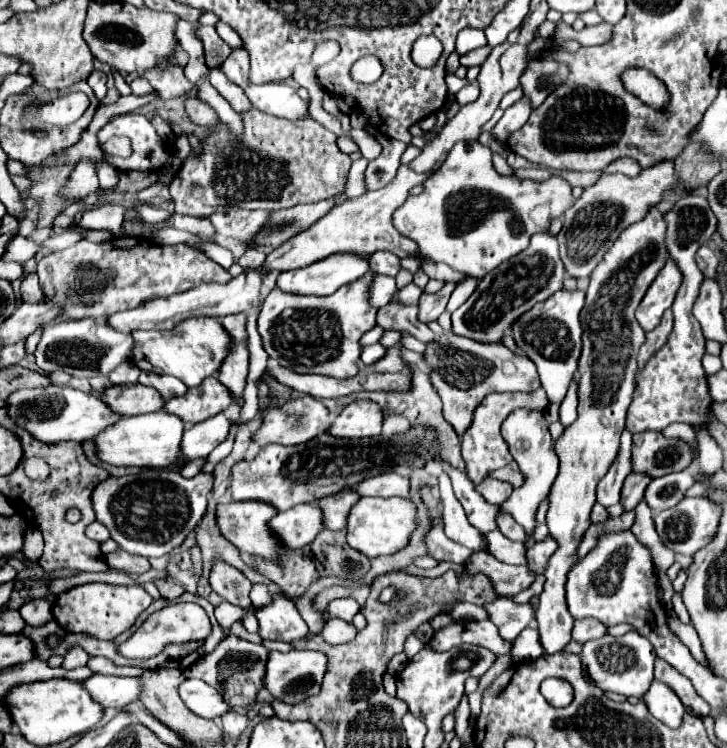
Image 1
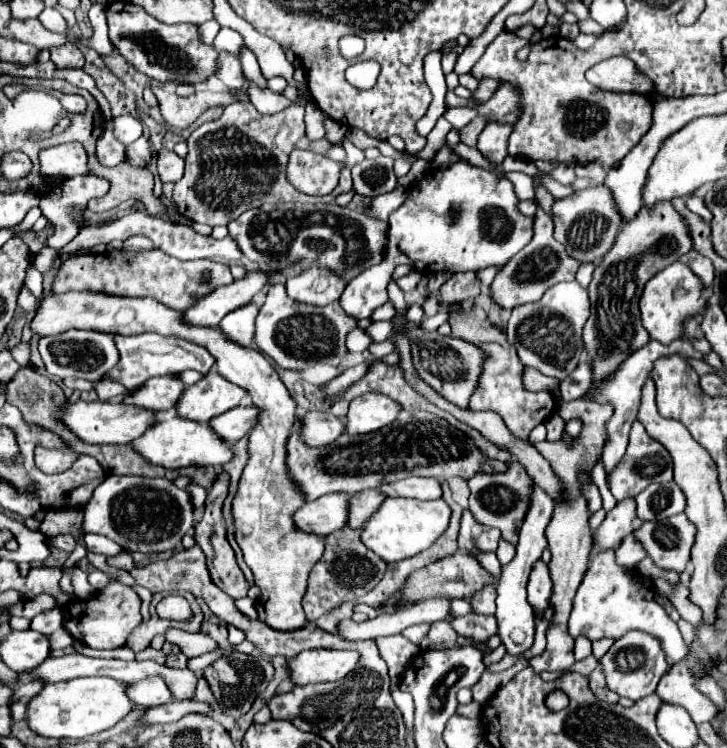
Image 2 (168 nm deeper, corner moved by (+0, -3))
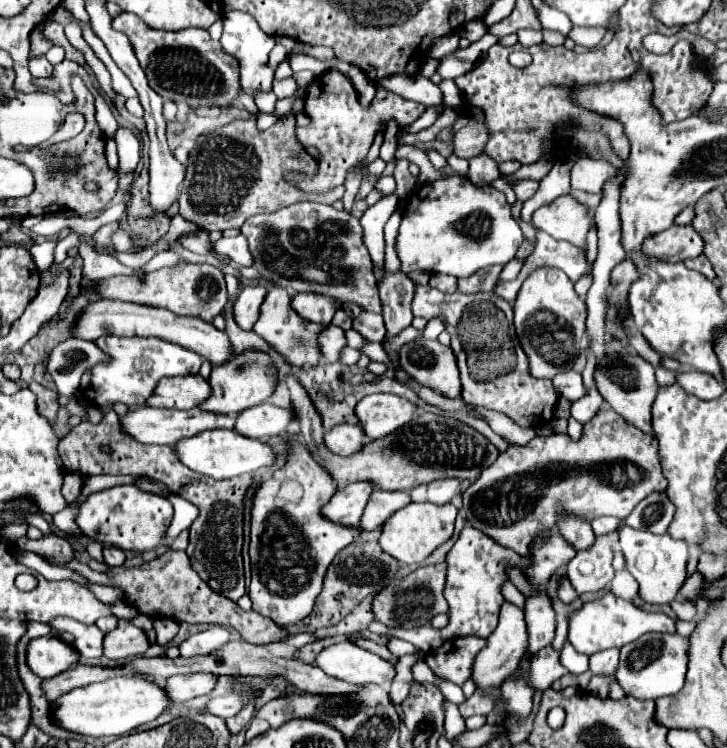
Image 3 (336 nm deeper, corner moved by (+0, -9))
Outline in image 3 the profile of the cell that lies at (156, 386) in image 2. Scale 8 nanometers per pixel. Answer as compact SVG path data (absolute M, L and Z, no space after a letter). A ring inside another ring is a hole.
M201 375L167 377L155 387L155 393L147 399L149 407L191 409L201 405L209 395L209 383Z

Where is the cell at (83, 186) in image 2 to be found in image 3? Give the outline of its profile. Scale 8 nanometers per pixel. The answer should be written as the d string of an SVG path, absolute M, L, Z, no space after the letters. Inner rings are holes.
M43 241L31 247L31 255L41 271L53 263L53 249L55 249L55 241Z

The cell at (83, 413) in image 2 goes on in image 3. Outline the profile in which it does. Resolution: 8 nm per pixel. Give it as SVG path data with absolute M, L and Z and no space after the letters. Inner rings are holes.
M137 407L137 409L129 409L123 417L119 417L119 429L127 435L131 435L133 439L137 439L139 443L147 443L147 445L173 445L183 437L191 437L197 435L199 431L205 429L215 429L215 427L225 427L225 429L233 429L235 419L227 417L227 415L215 415L215 413L207 413L201 409L189 409L189 411L179 411L179 409L155 409L155 407Z

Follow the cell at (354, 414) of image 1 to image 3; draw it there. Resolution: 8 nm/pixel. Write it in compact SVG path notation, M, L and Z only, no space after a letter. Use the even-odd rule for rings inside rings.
M387 393L367 395L355 407L355 415L361 423L361 429L369 439L389 435L391 431L409 423L415 413L417 407L411 405L407 399Z

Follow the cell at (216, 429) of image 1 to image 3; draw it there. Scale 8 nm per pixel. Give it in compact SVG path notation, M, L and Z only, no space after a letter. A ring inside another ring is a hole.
M255 405L235 417L235 431L249 439L269 439L281 435L289 425L291 413L275 405Z

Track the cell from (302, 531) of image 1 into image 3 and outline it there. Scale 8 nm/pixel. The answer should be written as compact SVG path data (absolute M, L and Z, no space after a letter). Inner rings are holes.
M351 483L331 497L331 501L321 509L321 515L331 523L355 529L371 493L371 483Z

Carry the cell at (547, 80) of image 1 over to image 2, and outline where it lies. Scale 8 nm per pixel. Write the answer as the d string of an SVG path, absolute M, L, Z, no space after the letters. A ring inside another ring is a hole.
M499 85L493 97L477 107L479 115L487 117L489 121L497 123L507 123L507 121L517 121L519 117L519 93L511 85Z

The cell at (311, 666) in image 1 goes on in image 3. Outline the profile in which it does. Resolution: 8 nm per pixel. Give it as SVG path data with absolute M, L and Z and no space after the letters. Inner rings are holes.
M349 641L325 647L315 657L315 667L325 671L329 677L355 685L385 685L395 677L395 669L391 663Z

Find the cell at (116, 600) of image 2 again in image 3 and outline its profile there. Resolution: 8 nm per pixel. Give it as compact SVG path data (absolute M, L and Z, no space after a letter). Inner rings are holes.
M119 619L117 627L103 639L103 655L111 661L139 657L149 649L147 633L133 625L131 619Z

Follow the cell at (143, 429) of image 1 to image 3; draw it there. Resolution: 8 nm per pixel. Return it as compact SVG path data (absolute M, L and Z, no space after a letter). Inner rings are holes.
M211 429L211 431L201 431L199 435L181 439L173 445L175 455L183 465L187 465L191 471L197 471L201 475L213 477L213 479L231 479L235 475L243 473L253 473L255 469L273 463L275 455L273 451L257 441L257 439L247 439L243 435L237 435L231 429Z

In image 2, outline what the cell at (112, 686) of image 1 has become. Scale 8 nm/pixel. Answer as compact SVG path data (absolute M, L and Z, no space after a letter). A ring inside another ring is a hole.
M147 677L139 683L131 683L127 693L135 701L135 705L145 705L145 707L163 705L173 697L161 677Z

